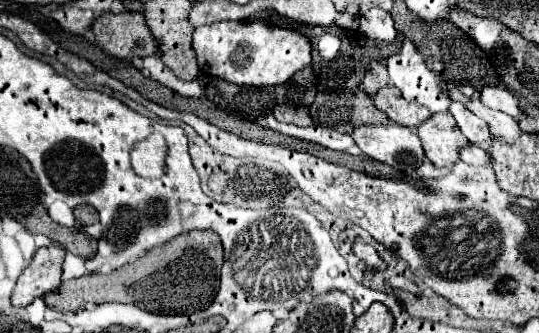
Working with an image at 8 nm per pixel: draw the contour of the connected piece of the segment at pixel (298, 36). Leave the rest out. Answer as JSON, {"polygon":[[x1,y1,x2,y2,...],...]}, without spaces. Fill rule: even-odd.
{"polygon":[[215,22,199,26,193,34,200,71,219,76,237,86,277,86,295,72,311,65,311,42,297,30,269,26,265,22],[303,42,303,44,301,44],[289,64,289,66,287,66]]}

